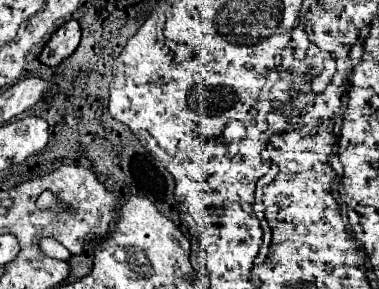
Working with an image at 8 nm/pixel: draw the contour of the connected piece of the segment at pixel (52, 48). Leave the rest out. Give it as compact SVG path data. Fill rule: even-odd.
M68 20L52 34L52 38L42 48L40 62L50 68L58 66L64 58L68 58L76 50L78 44L80 44L80 24L76 20Z

